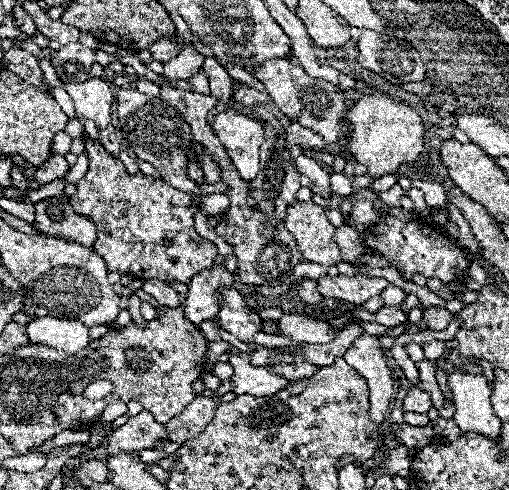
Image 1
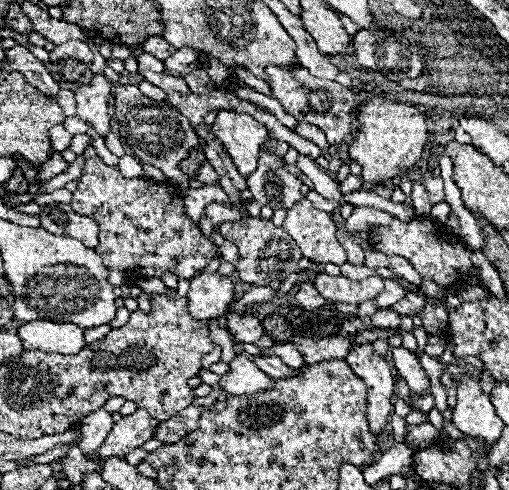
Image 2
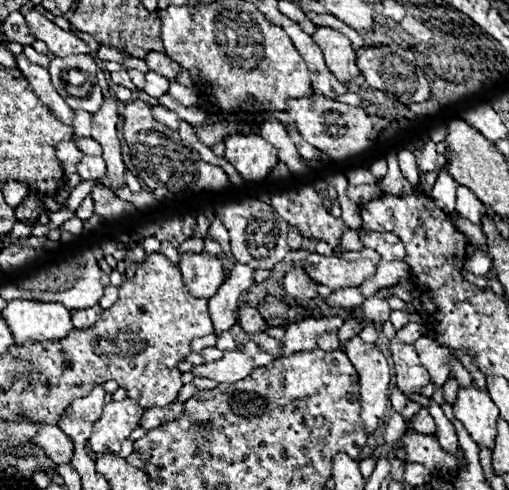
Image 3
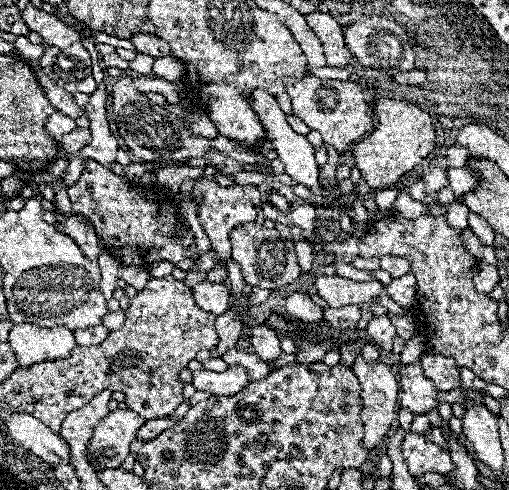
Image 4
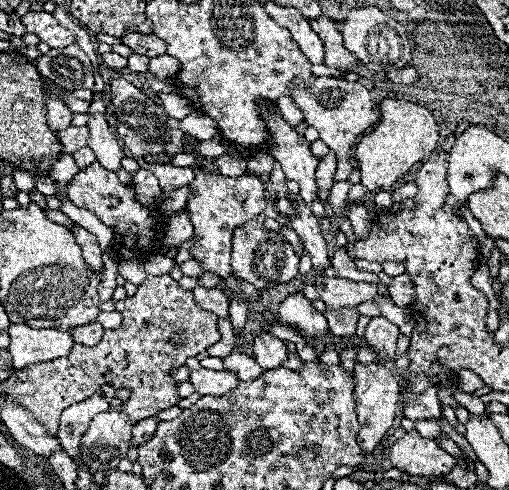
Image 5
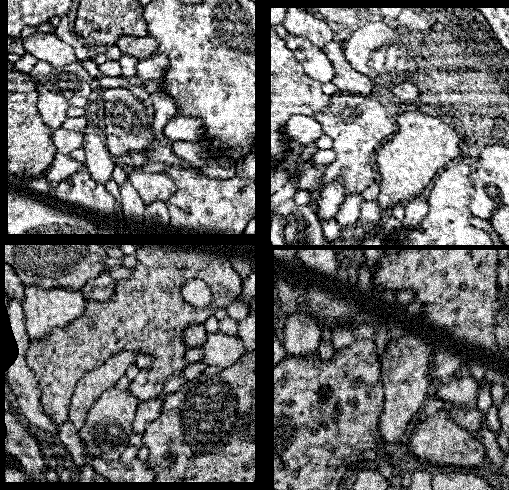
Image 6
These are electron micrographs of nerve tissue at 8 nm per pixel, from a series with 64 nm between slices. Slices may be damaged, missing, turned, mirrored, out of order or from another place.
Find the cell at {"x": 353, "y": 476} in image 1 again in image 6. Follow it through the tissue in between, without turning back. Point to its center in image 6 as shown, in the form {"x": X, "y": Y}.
{"x": 370, "y": 487}

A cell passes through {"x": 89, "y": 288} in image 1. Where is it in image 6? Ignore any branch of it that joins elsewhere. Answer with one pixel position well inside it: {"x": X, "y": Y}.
{"x": 23, "y": 208}

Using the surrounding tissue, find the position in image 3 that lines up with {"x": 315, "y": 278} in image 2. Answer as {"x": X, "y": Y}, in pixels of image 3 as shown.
{"x": 307, "y": 259}

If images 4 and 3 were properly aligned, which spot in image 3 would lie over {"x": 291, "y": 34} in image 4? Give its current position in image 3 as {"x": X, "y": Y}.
{"x": 300, "y": 53}

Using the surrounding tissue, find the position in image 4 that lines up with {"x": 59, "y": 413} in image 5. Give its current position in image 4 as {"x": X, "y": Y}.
{"x": 59, "y": 413}

